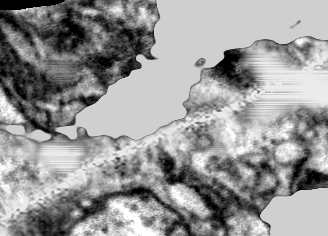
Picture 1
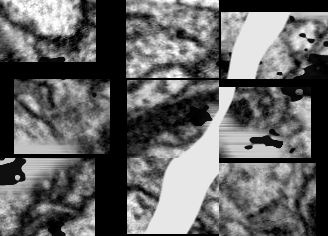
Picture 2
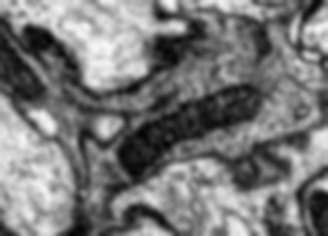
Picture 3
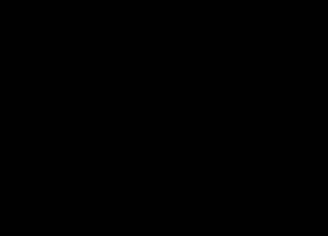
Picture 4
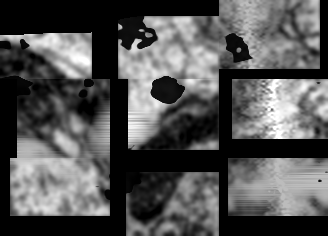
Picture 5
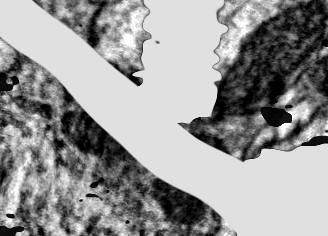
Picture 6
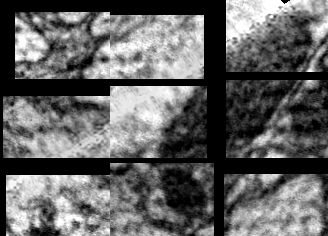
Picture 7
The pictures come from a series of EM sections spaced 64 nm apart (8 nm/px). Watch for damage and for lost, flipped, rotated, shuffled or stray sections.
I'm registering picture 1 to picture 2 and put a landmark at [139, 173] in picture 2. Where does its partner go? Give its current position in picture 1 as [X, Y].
[154, 182]

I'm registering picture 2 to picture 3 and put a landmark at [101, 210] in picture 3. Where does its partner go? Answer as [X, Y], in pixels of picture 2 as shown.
[70, 203]

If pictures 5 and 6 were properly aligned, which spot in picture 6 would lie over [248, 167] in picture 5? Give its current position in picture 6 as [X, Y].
[71, 211]

